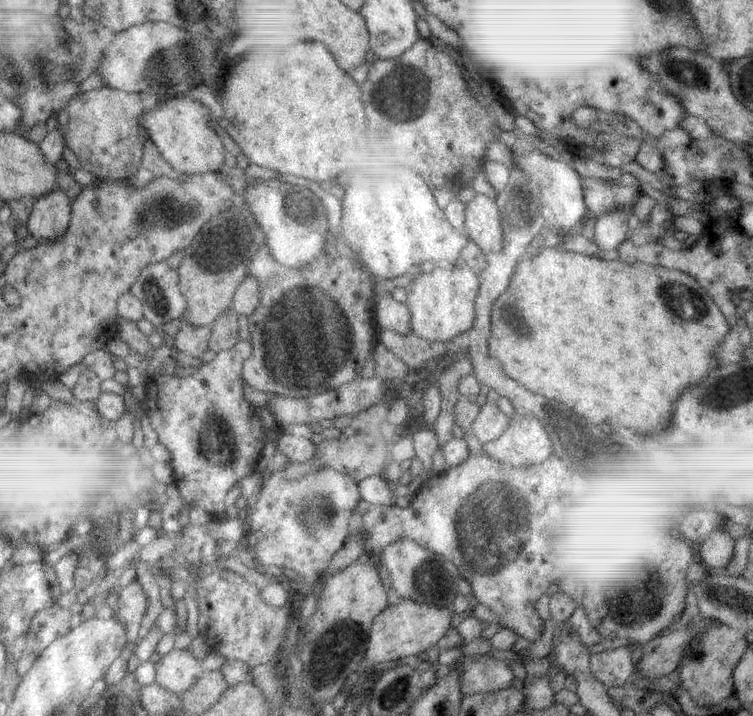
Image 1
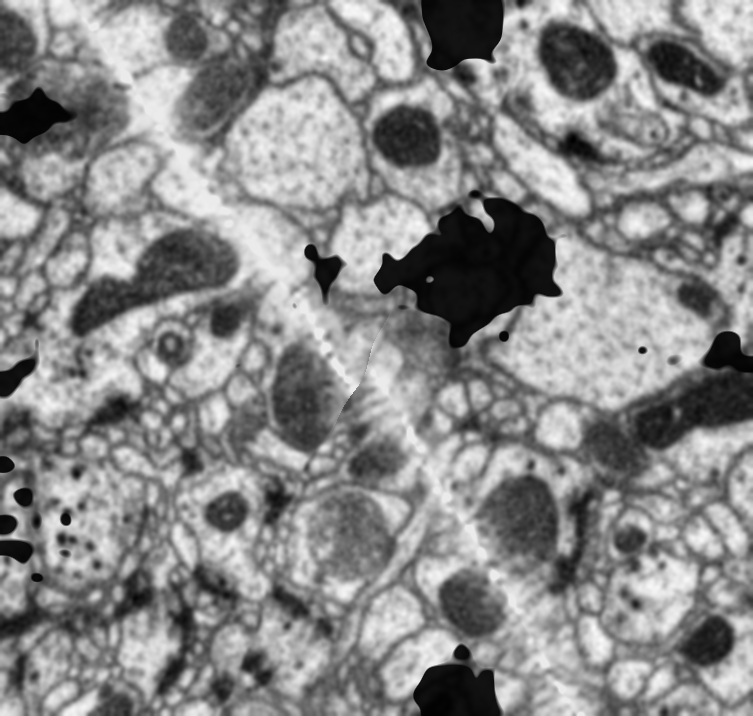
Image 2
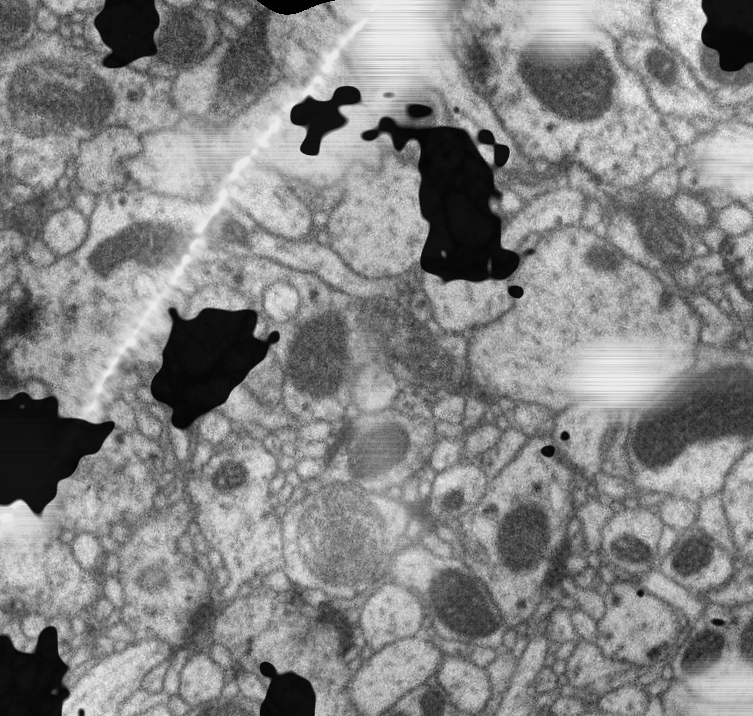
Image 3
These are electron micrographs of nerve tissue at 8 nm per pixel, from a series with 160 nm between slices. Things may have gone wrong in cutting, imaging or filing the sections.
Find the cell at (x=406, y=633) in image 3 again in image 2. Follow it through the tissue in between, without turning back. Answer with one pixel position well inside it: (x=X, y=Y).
(x=393, y=613)

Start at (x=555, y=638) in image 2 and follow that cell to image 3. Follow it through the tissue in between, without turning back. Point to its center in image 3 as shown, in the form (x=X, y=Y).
(x=586, y=668)

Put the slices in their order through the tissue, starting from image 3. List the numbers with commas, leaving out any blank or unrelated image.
3, 2, 1

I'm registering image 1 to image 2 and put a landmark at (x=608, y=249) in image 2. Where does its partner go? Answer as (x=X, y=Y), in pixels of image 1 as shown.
(x=585, y=245)

